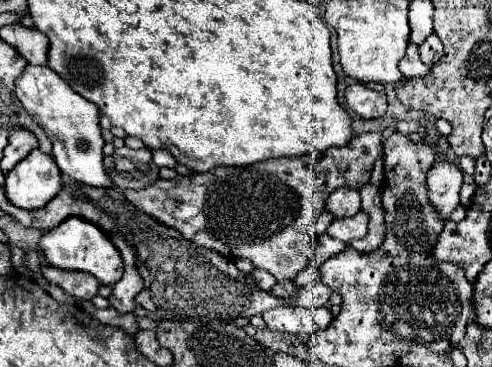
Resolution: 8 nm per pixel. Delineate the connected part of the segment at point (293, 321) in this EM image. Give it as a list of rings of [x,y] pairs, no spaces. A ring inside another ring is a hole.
[[[276,307],[262,313],[266,327],[280,333],[292,335],[316,335],[318,331],[330,327],[332,313],[326,307],[304,309],[304,307]]]

